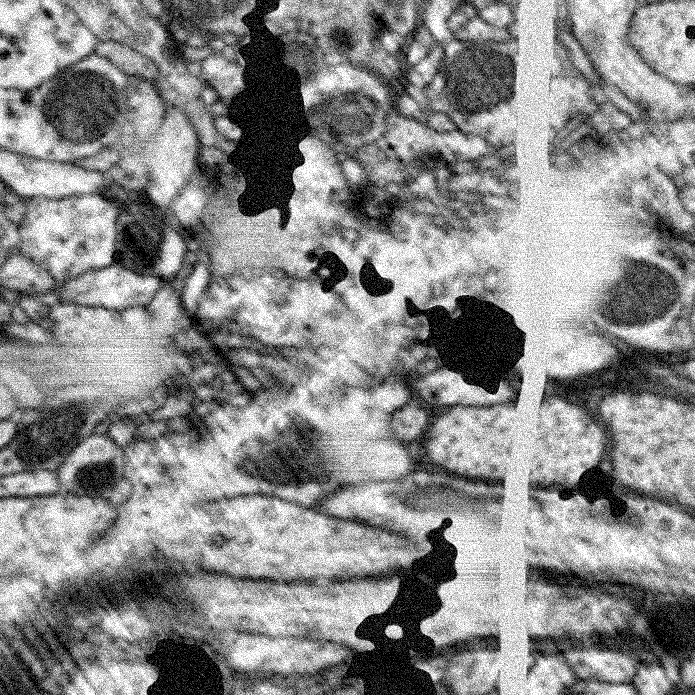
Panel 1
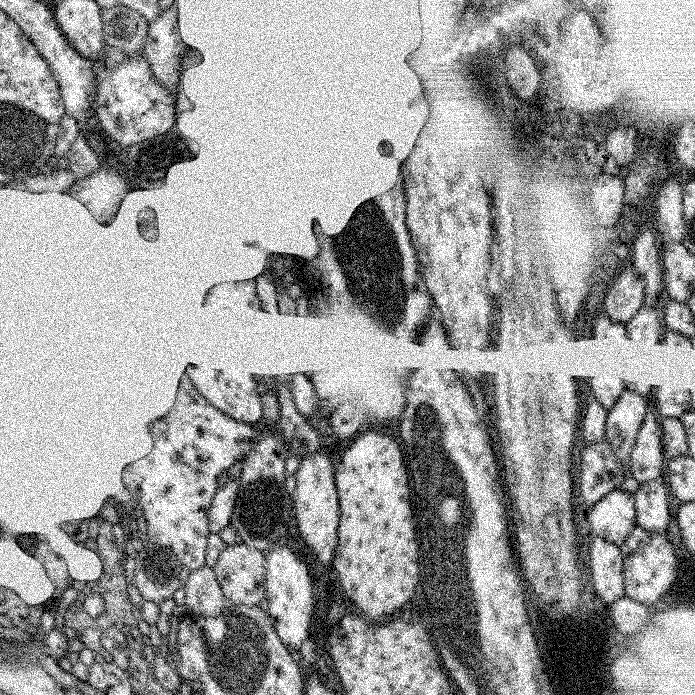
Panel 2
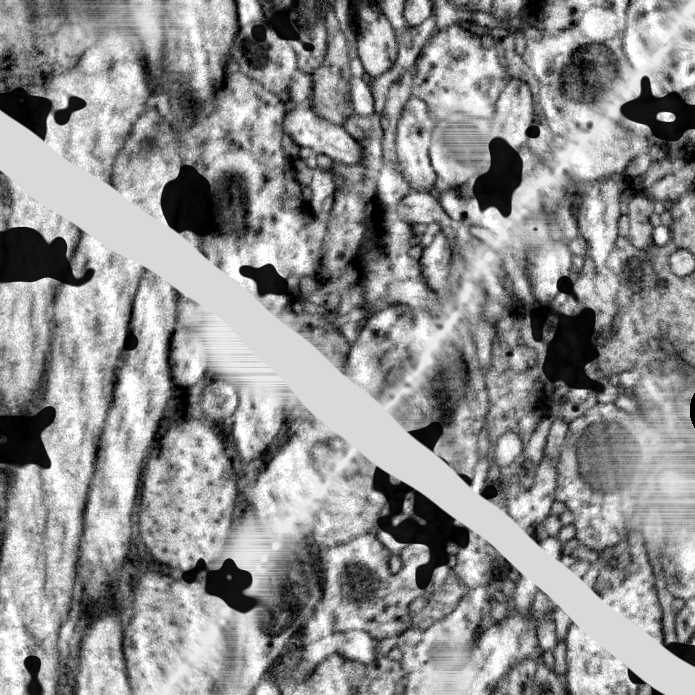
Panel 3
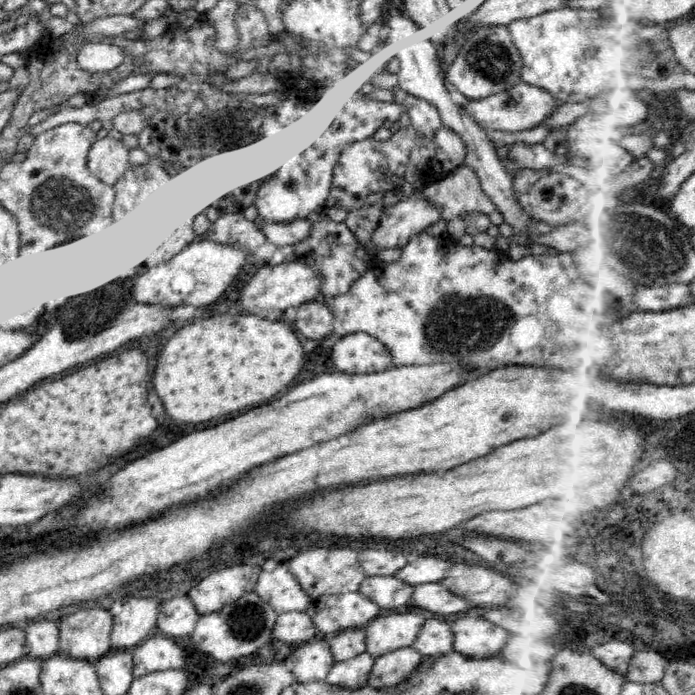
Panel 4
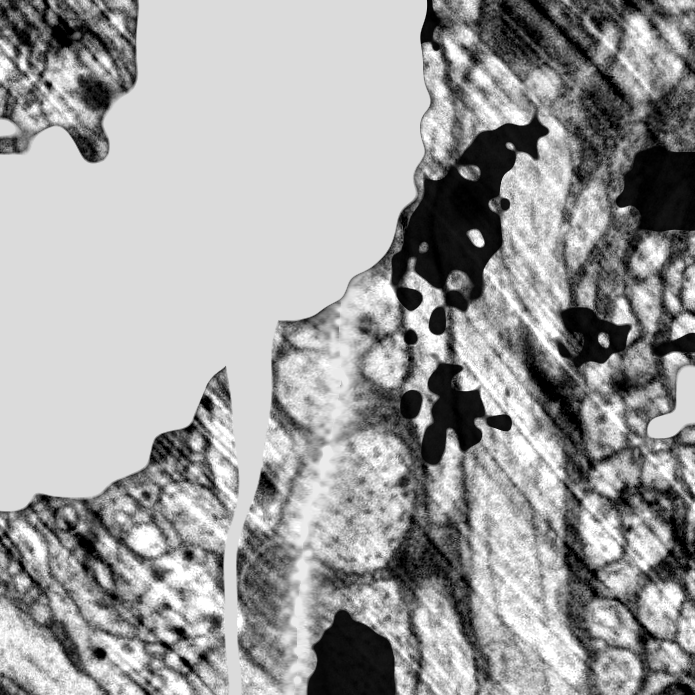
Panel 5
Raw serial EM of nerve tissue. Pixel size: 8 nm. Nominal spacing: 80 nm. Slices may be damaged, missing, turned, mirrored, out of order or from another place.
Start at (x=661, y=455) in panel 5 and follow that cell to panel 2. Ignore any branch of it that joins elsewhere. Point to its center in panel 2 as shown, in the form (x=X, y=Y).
(x=650, y=501)

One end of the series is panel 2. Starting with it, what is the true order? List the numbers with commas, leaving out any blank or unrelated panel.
2, 1, 4, 3, 5

